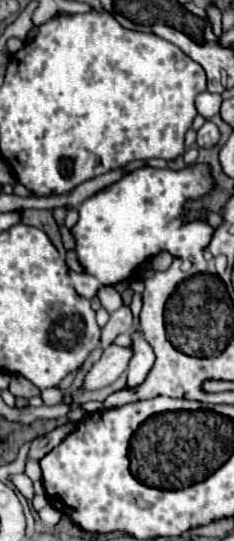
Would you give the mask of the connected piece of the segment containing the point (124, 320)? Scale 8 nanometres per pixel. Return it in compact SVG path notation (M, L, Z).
M123 305L121 309L113 311L109 317L109 323L101 331L101 347L107 349L119 333L129 333L131 325L133 325L133 315L131 315L129 307Z

